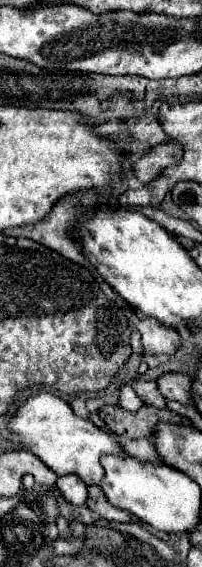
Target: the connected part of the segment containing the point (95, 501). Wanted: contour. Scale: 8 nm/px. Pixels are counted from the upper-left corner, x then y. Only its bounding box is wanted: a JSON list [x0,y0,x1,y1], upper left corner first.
[87,486,131,522]

